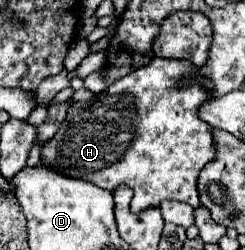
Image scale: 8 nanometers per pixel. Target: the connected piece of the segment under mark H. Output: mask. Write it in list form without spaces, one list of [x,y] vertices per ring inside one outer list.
[[[153,57],[149,65],[145,67],[139,67],[137,71],[117,79],[115,83],[111,83],[107,87],[107,93],[101,91],[97,95],[91,97],[91,101],[79,101],[79,103],[73,103],[69,107],[69,113],[67,113],[67,119],[65,123],[59,127],[59,131],[53,135],[53,139],[43,147],[41,151],[41,159],[51,165],[53,169],[57,171],[63,171],[65,175],[71,175],[71,177],[79,177],[79,179],[85,179],[85,181],[91,181],[95,183],[97,187],[101,189],[113,189],[117,187],[119,183],[127,183],[131,189],[133,189],[133,201],[131,201],[131,211],[133,213],[139,213],[147,207],[157,207],[161,201],[165,199],[175,199],[175,201],[185,201],[189,203],[191,207],[199,207],[199,195],[197,195],[197,177],[201,173],[201,169],[217,155],[217,145],[215,145],[215,139],[213,139],[213,131],[209,127],[209,123],[205,123],[201,117],[199,117],[199,109],[203,103],[207,103],[211,99],[211,89],[207,89],[205,85],[209,83],[209,79],[205,77],[197,77],[197,71],[199,67],[193,67],[193,63],[187,63],[185,59],[161,59],[161,57]]]

